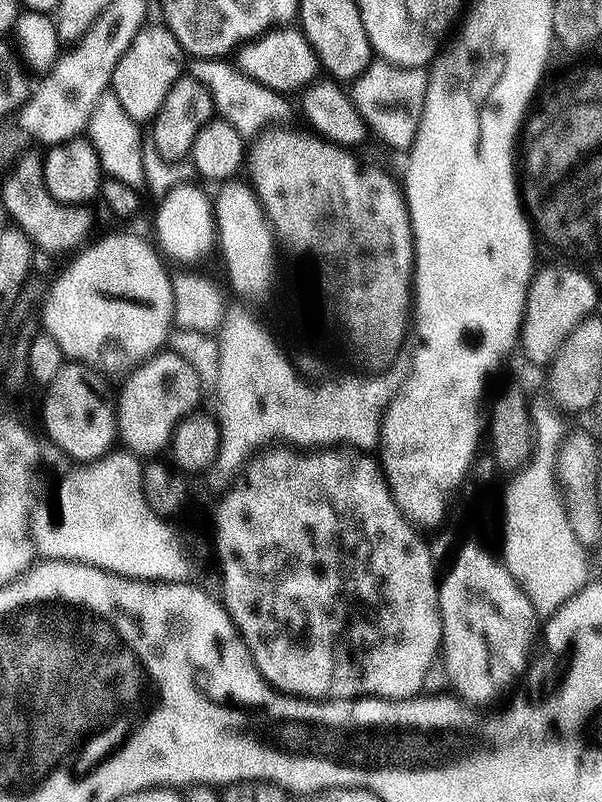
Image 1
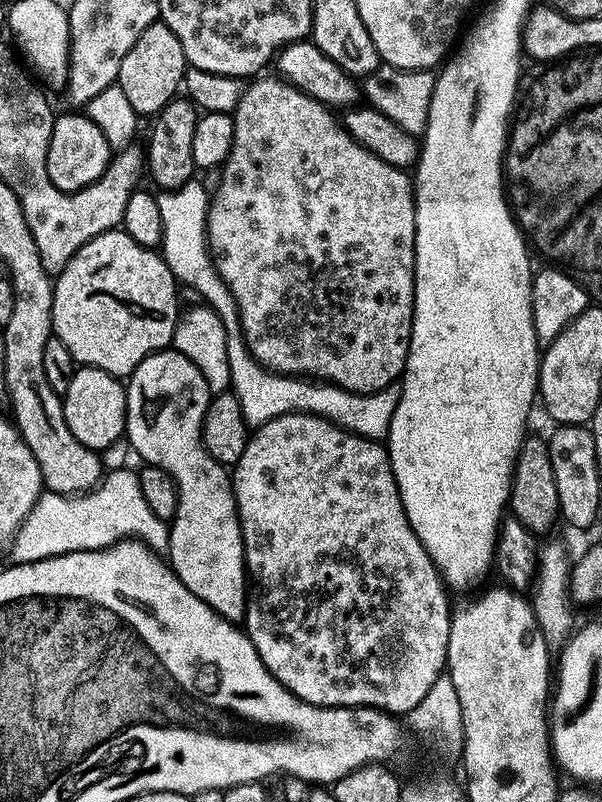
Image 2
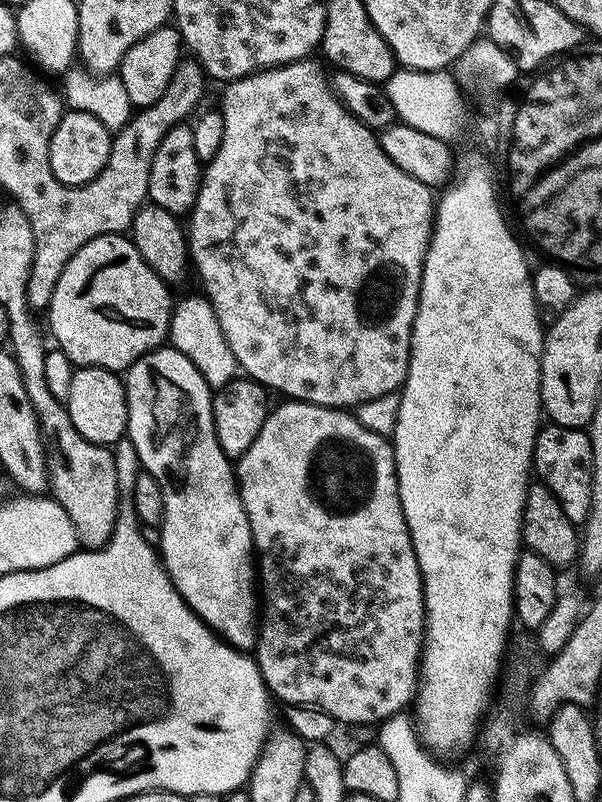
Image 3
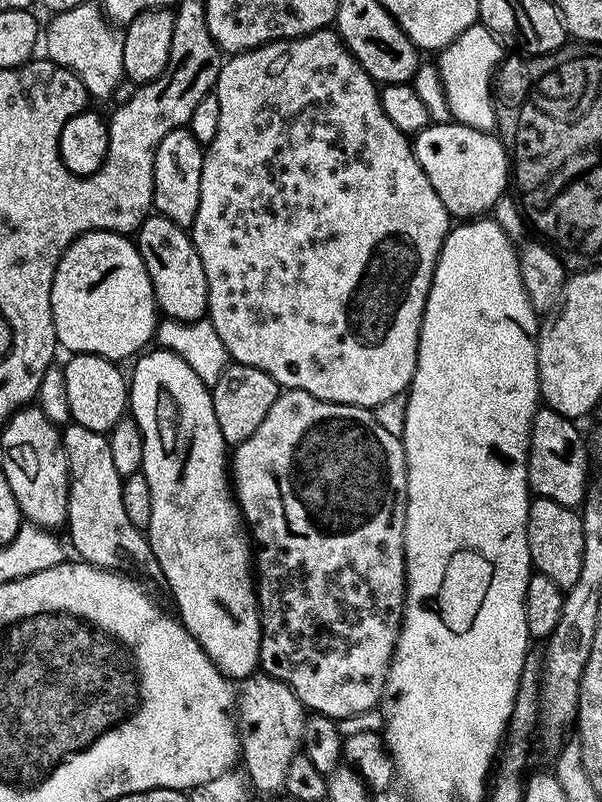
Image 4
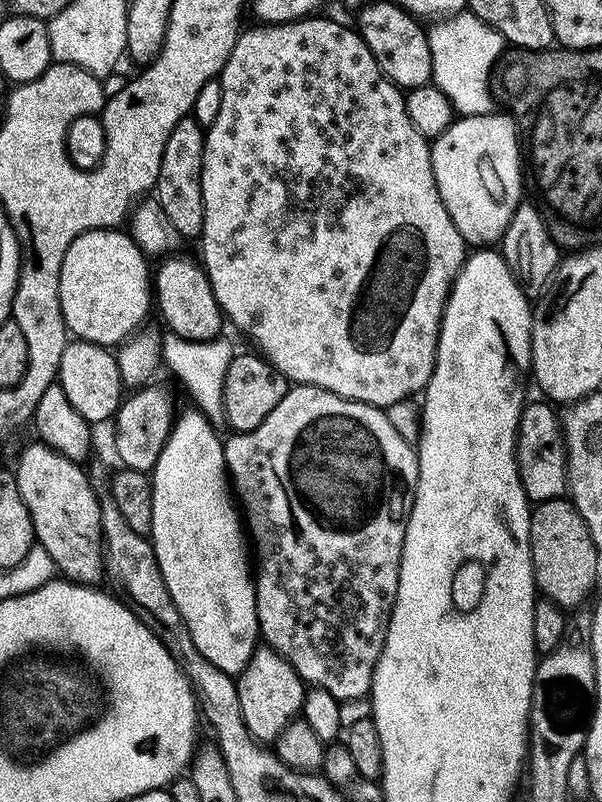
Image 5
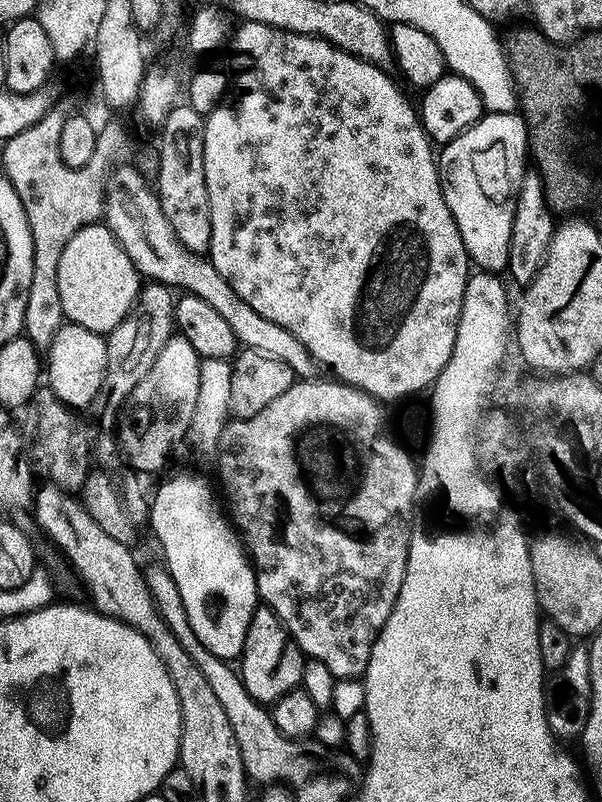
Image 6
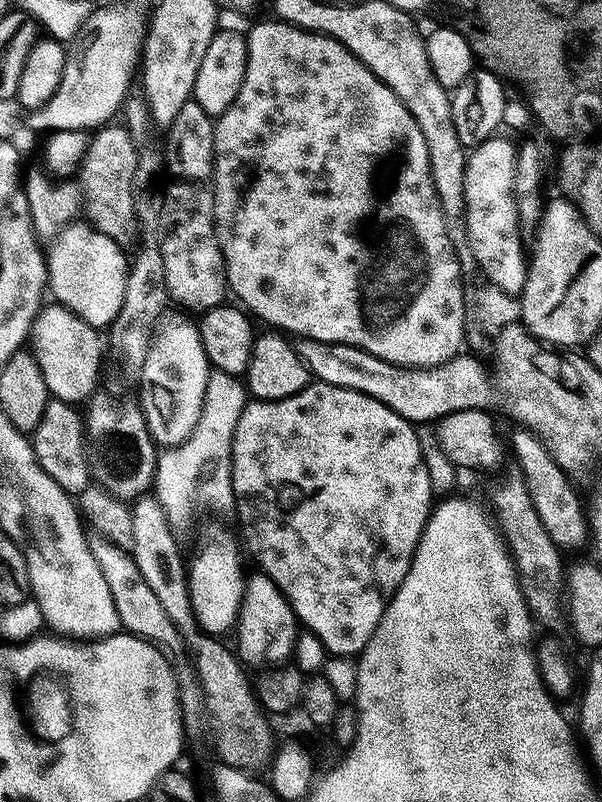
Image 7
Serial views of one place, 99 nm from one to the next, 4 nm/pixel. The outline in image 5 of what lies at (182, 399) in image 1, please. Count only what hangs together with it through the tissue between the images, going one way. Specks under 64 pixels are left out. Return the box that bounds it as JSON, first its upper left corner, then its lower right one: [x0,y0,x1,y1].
[150,410,260,678]

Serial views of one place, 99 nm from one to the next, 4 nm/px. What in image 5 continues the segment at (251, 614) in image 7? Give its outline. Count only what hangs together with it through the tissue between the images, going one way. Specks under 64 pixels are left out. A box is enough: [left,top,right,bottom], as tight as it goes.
[235,646,306,742]

